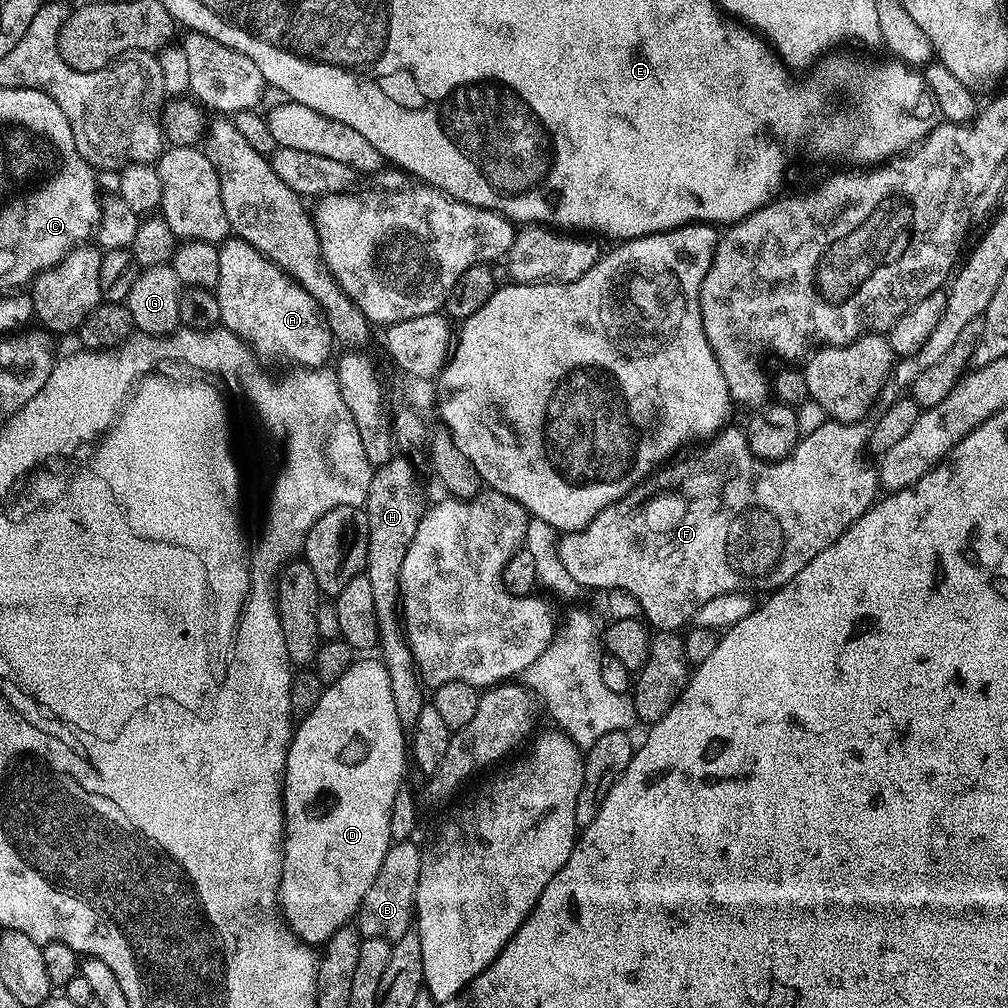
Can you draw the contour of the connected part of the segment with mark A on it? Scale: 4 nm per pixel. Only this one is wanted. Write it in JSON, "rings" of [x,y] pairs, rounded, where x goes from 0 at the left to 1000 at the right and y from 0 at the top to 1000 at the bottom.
{"rings":[[[226,236],[217,243],[217,248],[216,280],[212,293],[218,305],[218,321],[246,338],[255,350],[283,353],[284,356],[291,357],[291,362],[300,365],[322,364],[329,353],[331,338],[321,309],[317,307],[313,297],[291,274],[286,274],[271,258],[252,248],[252,244],[248,244],[243,238]]]}

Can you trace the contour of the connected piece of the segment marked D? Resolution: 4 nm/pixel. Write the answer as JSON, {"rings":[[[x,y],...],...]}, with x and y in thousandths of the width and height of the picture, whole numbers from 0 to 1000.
{"rings":[[[376,653],[350,654],[347,665],[335,673],[335,677],[322,682],[319,692],[315,692],[315,700],[308,704],[308,712],[297,715],[290,727],[290,739],[284,748],[284,768],[282,769],[282,854],[280,855],[280,871],[278,872],[278,900],[291,925],[303,936],[311,938],[321,938],[325,932],[352,910],[357,904],[359,891],[363,891],[363,883],[367,883],[371,871],[375,871],[375,863],[379,860],[379,851],[383,851],[391,834],[387,827],[387,800],[391,800],[391,788],[402,777],[401,754],[403,758],[403,723],[395,716],[395,707],[391,705],[391,688],[387,688],[387,669],[383,669],[381,656]]]}

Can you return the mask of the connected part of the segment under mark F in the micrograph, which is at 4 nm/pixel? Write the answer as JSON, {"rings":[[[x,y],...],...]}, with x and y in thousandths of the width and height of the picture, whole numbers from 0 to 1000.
{"rings":[[[822,419],[812,423],[812,427],[808,427],[808,431],[795,433],[791,437],[789,446],[779,456],[765,458],[751,455],[750,451],[742,444],[741,432],[735,426],[733,429],[732,426],[726,424],[719,424],[712,429],[701,441],[703,444],[695,452],[690,452],[688,456],[679,456],[676,460],[668,459],[666,462],[652,467],[639,479],[633,481],[628,488],[622,488],[613,498],[601,502],[601,506],[594,508],[577,526],[562,528],[555,533],[557,558],[569,576],[575,579],[576,584],[599,583],[598,585],[606,585],[612,583],[621,585],[621,589],[629,589],[629,593],[633,593],[633,601],[638,614],[648,624],[656,627],[669,627],[678,624],[689,612],[691,605],[700,601],[700,597],[704,597],[704,593],[712,593],[712,589],[747,585],[746,583],[762,583],[761,585],[775,583],[777,579],[784,577],[784,573],[788,573],[788,569],[792,569],[792,565],[796,565],[796,562],[800,562],[800,558],[812,554],[812,550],[815,550],[815,546],[819,546],[819,542],[826,540],[847,517],[855,514],[855,510],[859,510],[859,506],[869,499],[871,468],[868,463],[861,464],[857,458],[856,446],[857,444],[859,446],[863,433],[856,420],[830,421]]]}

